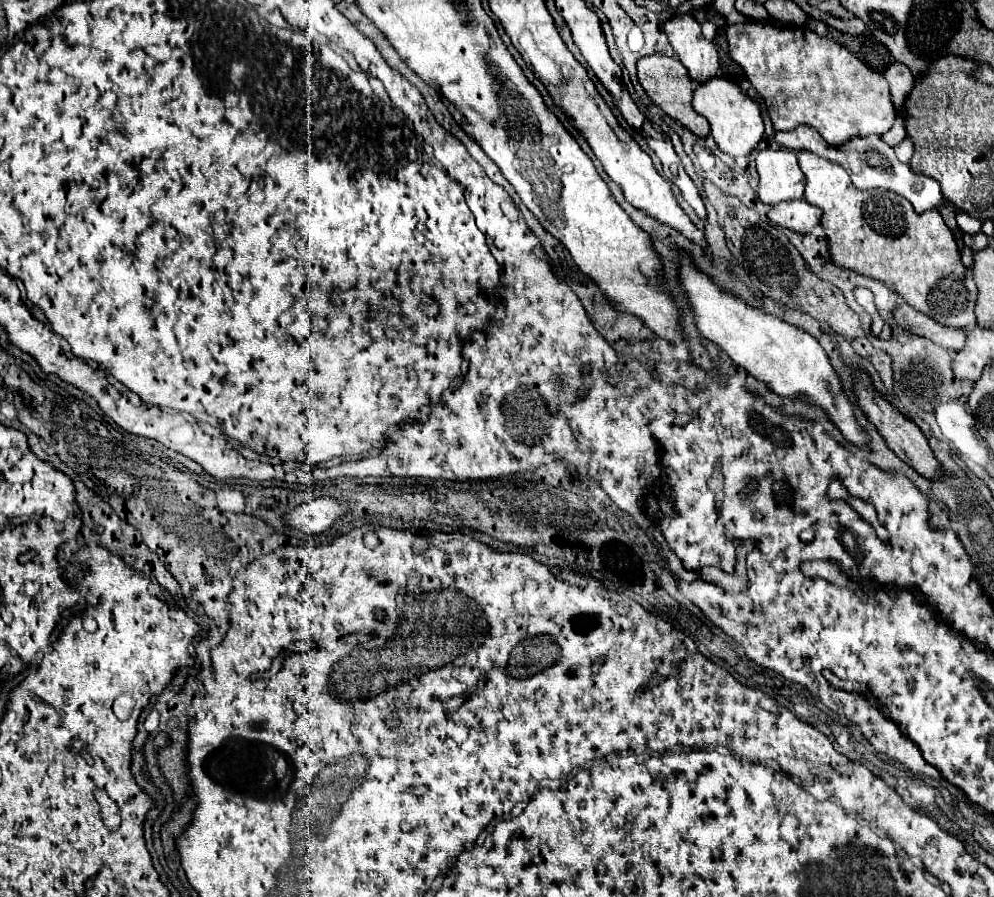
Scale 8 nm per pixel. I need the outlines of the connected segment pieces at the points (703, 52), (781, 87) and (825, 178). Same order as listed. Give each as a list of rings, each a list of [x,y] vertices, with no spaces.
[[[673,13],[665,21],[665,35],[693,81],[703,83],[715,77],[719,69],[717,49],[703,37],[693,13]]]
[[[737,23],[727,27],[729,53],[745,71],[749,83],[759,91],[769,109],[773,127],[777,131],[791,131],[797,125],[809,125],[833,147],[847,143],[851,137],[867,137],[871,133],[883,135],[893,127],[895,107],[889,97],[887,81],[871,71],[855,53],[835,43],[833,39],[819,37],[805,27],[773,27],[767,23]]]
[[[797,153],[799,167],[807,177],[805,185],[805,199],[819,207],[823,211],[821,225],[825,229],[831,259],[835,265],[853,269],[861,275],[891,283],[895,291],[917,311],[925,313],[927,317],[935,319],[941,325],[947,327],[971,327],[975,325],[975,301],[977,301],[977,285],[967,273],[967,267],[961,263],[961,253],[957,249],[957,243],[953,239],[953,233],[945,225],[941,213],[937,209],[929,213],[915,213],[909,201],[905,197],[899,197],[893,191],[859,191],[851,185],[849,175],[841,165],[835,165],[831,161],[823,161],[821,157],[815,157],[813,153]]]

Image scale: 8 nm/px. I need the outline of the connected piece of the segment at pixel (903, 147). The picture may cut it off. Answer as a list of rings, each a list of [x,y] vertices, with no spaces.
[[[905,137],[897,147],[895,147],[895,155],[901,163],[909,163],[911,155],[913,155],[913,145],[911,145],[911,139]]]

